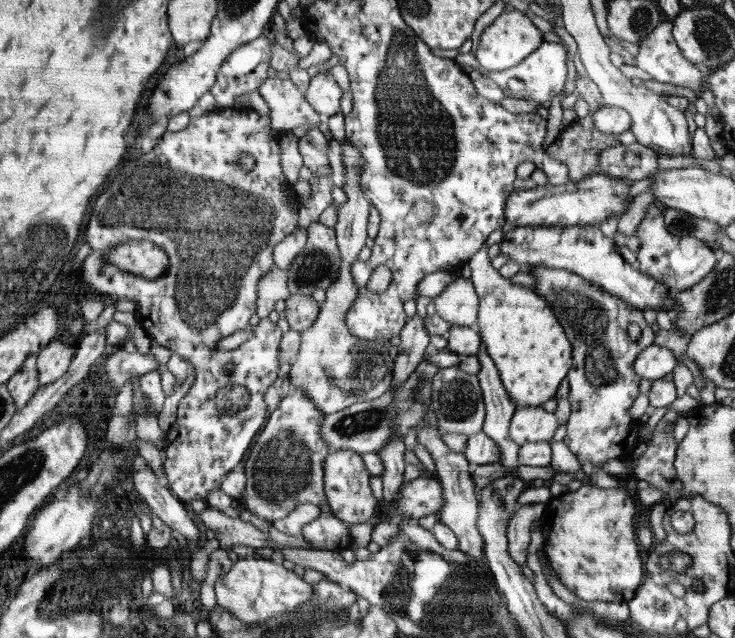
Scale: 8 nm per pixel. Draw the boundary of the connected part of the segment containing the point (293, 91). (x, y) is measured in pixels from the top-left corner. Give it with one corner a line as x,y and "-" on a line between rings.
268,77
257,89
270,108
270,126
275,131
287,133
302,124
316,128
321,123
320,115
290,78

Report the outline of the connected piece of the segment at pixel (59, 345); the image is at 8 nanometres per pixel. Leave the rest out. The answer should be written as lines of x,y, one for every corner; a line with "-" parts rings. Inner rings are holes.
58,339
40,349
37,353
38,382
41,385
56,385
56,380
64,376
64,372
68,370
72,356
74,356
72,345

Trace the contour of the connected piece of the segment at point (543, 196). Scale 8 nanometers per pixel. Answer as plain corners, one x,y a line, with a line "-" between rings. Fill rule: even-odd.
590,174
578,182
563,185
538,185
534,190
522,190
508,198
504,215
514,227
567,227
574,225
600,225
612,215
621,216
630,206
626,203
632,184
628,180
616,180
606,174

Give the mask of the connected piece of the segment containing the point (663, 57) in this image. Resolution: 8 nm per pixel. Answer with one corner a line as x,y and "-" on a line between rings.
664,19
656,25
656,28
644,37
639,43
640,52
635,57
636,65
640,69
650,74
650,77
658,82
666,82
666,84
675,84
676,86
685,86
691,88
699,95
705,89
705,77
702,72
691,64
682,56
681,51
676,45
676,40
672,36
672,20

